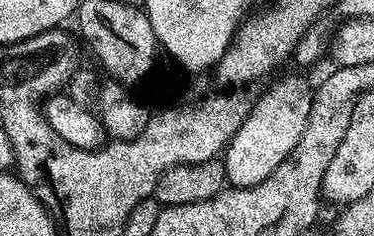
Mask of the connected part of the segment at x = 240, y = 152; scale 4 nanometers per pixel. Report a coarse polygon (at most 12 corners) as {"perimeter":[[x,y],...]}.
{"perimeter":[[278,81],[224,150],[227,182],[258,185],[300,143],[312,85]]}

